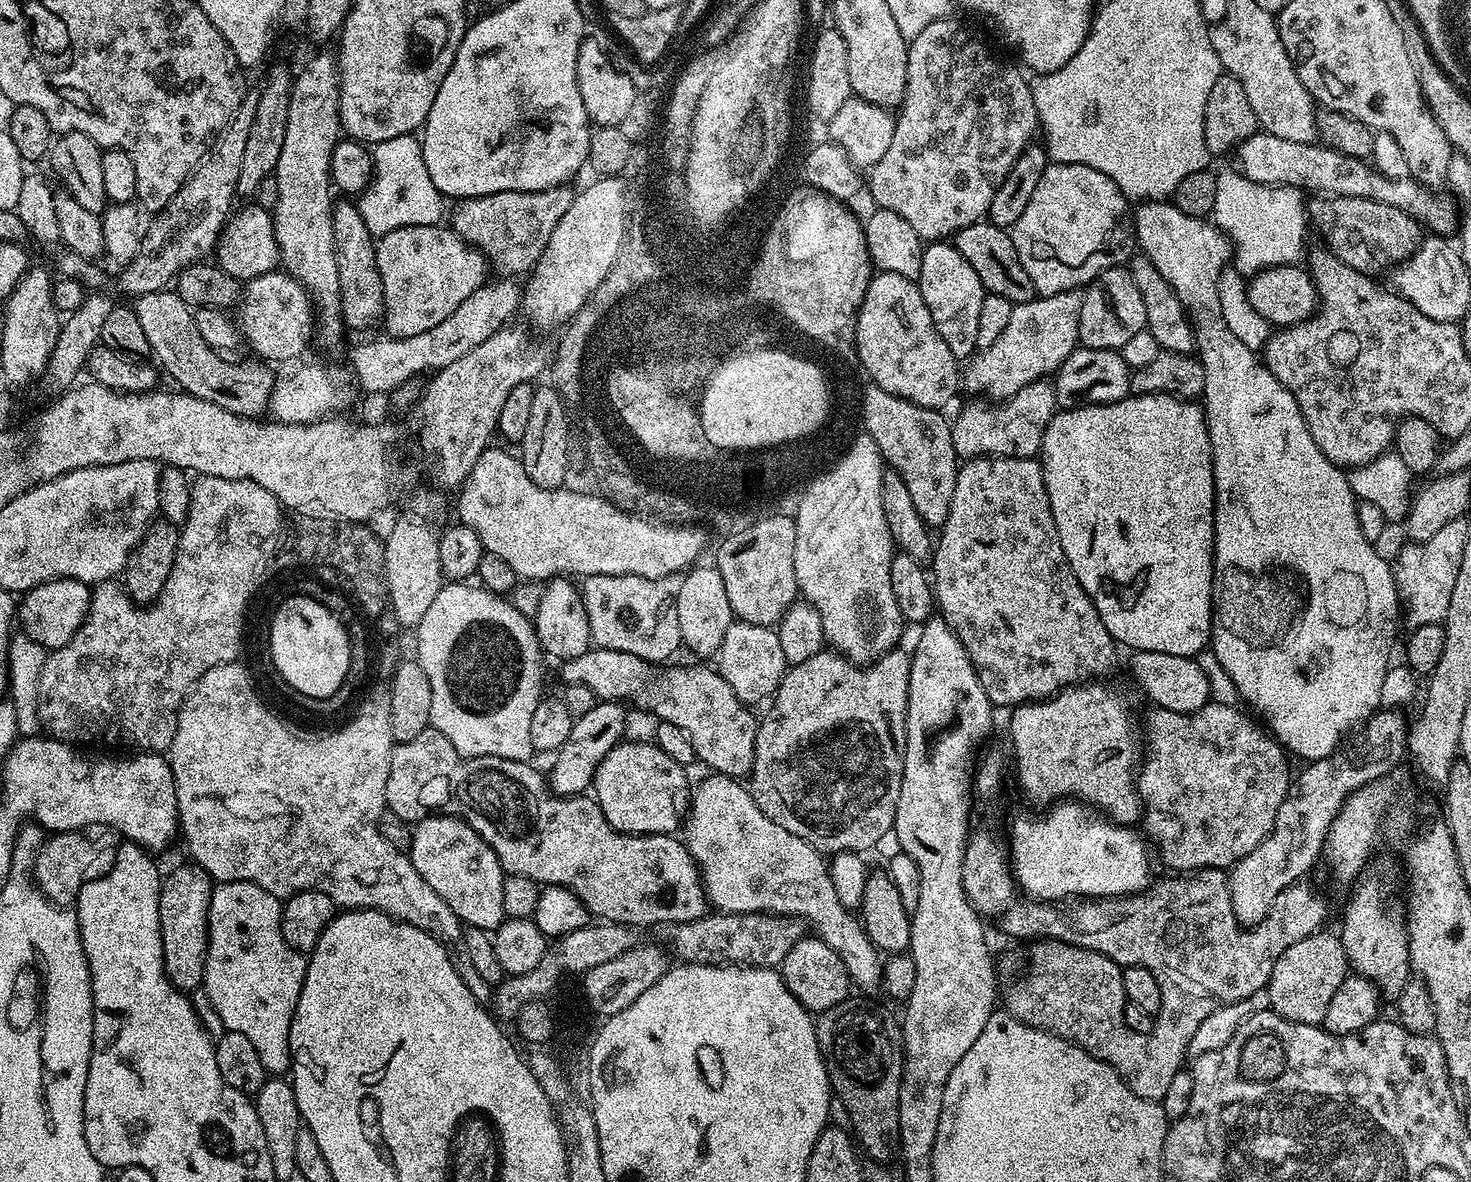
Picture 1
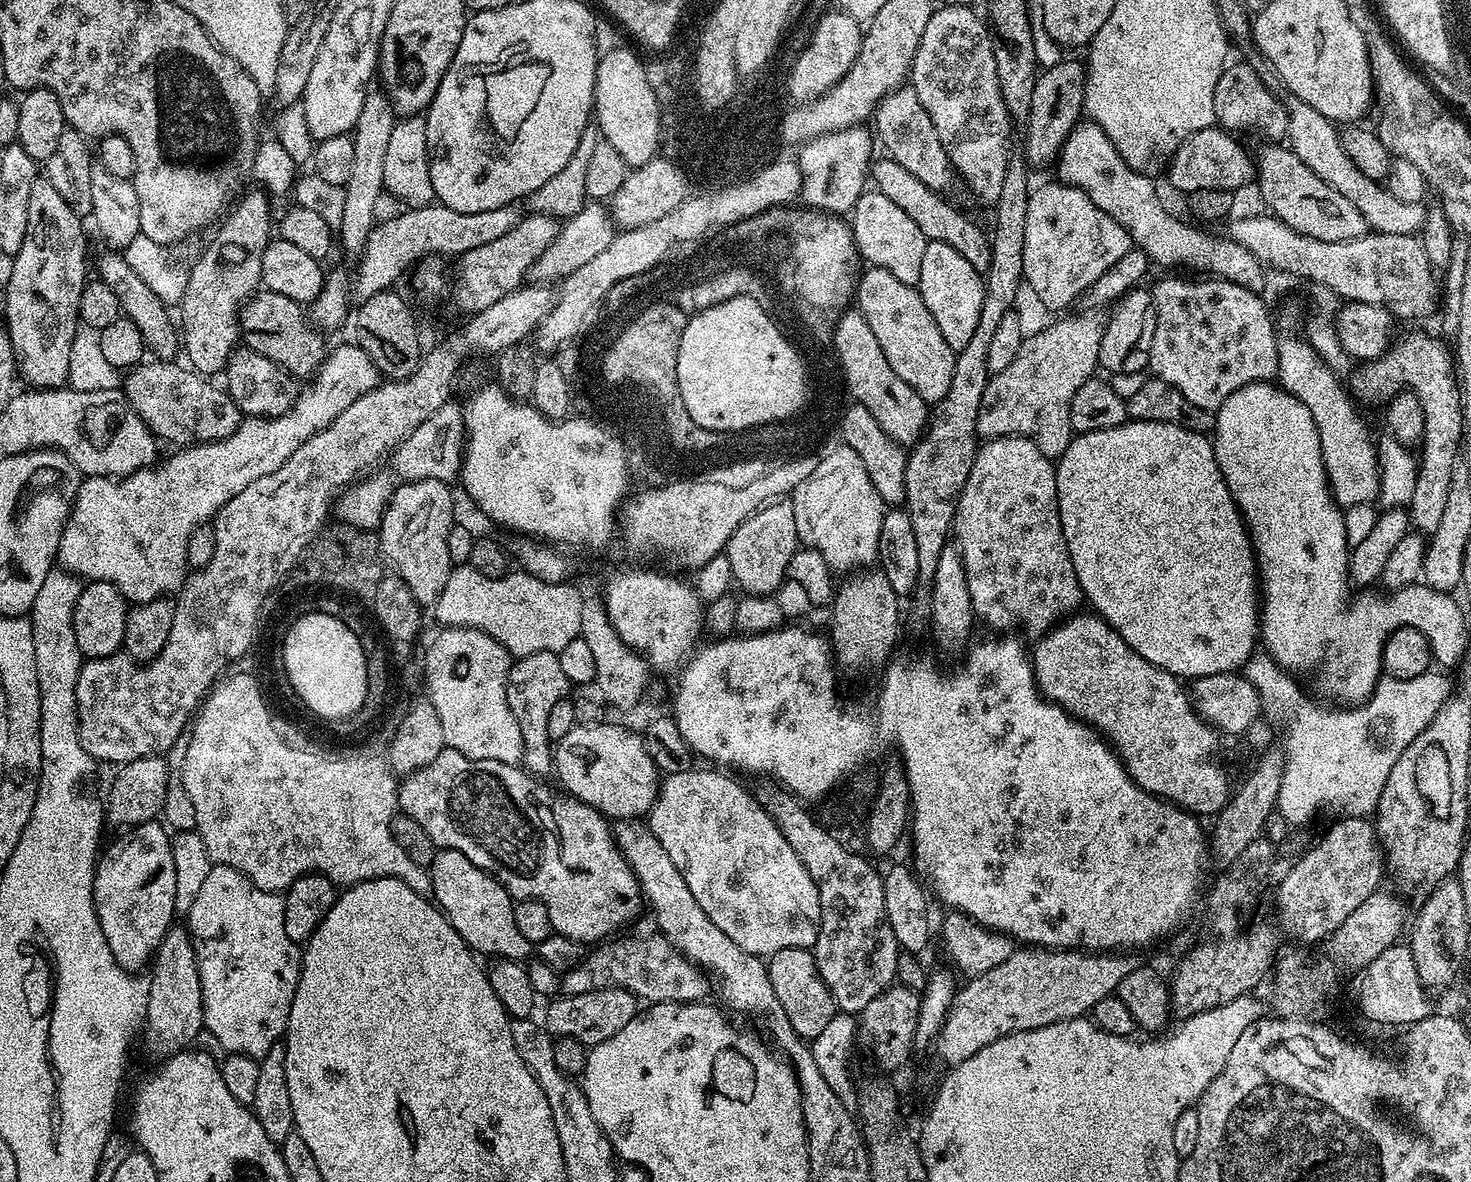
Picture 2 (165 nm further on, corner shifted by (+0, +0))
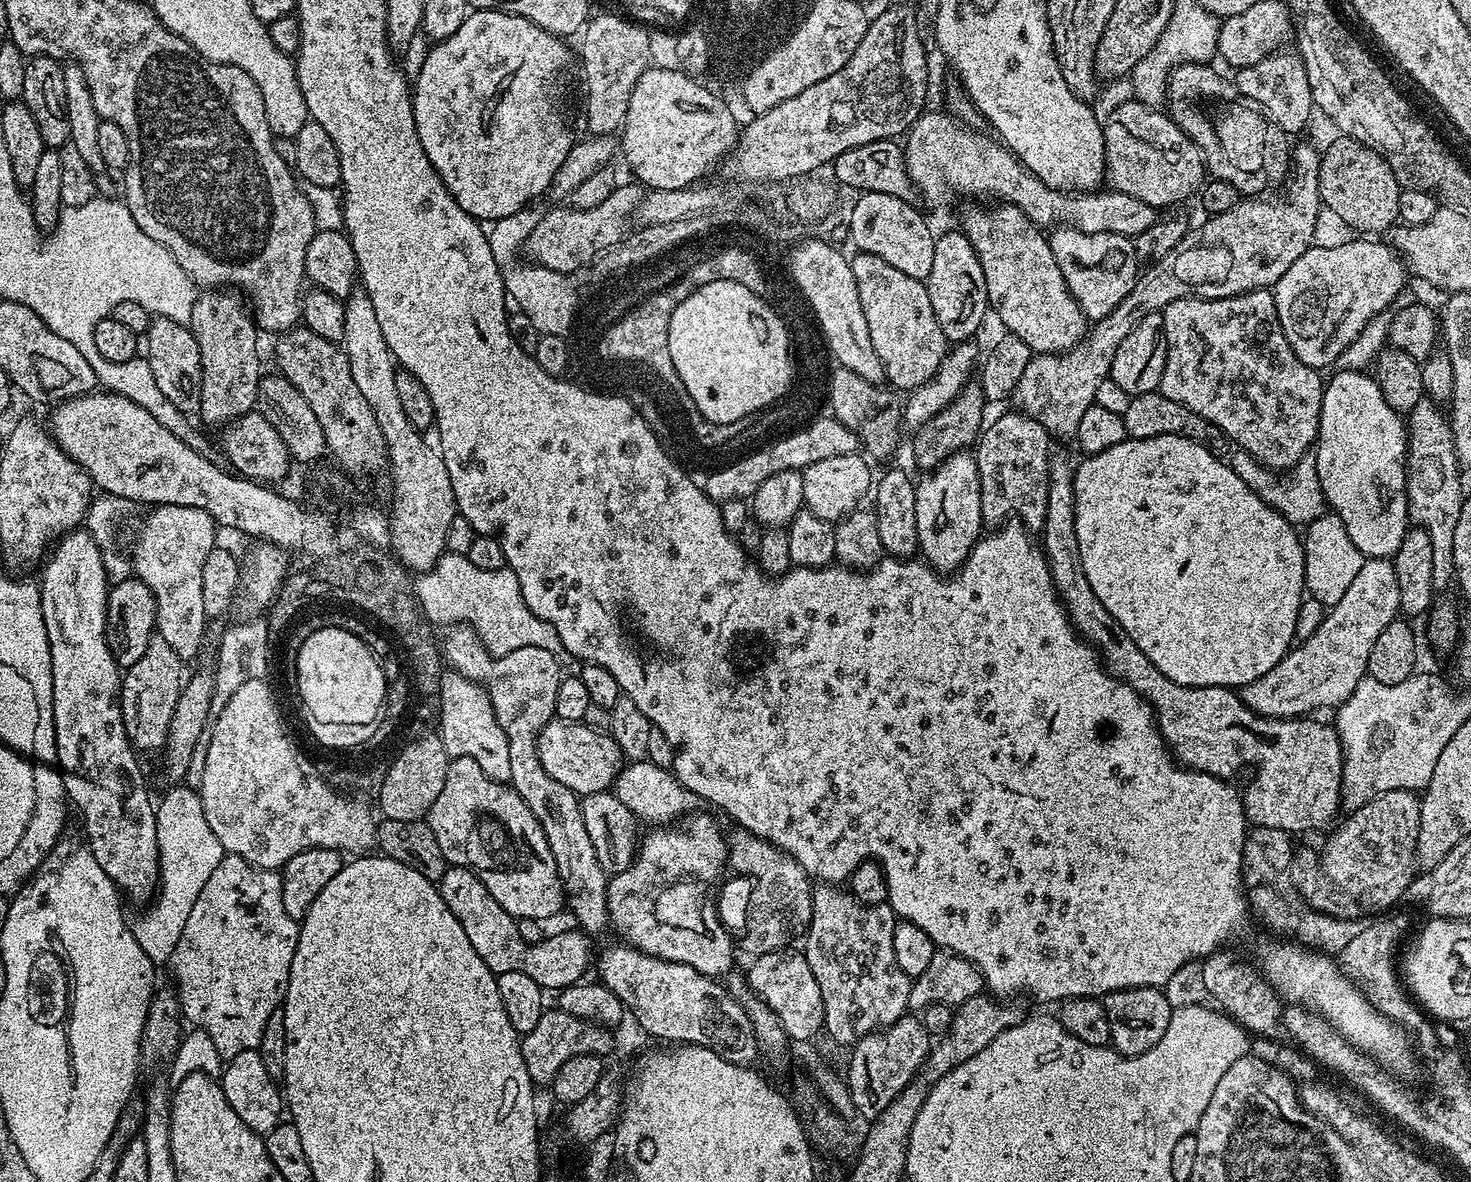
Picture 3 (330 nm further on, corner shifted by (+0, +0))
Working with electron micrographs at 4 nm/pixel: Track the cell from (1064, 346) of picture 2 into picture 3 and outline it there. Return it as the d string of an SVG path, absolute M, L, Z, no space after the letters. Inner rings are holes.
M1300 144L1290 152L1290 175L1286 180L1288 196L1268 196L1272 194L1257 194L1242 198L1230 210L1226 210L1217 216L1209 215L1205 224L1189 227L1188 232L1170 250L1170 254L1162 254L1160 260L1153 260L1147 265L1148 268L1136 277L1136 284L1122 298L1122 302L1106 318L1095 321L1085 339L1072 347L1069 352L1054 353L1041 352L1033 355L1032 361L1026 366L1022 378L1014 393L1015 407L1023 415L1029 416L1034 422L1038 422L1053 437L1075 437L1078 430L1078 421L1082 414L1086 414L1089 406L1096 403L1098 385L1109 379L1114 354L1118 354L1118 346L1126 339L1126 334L1146 318L1151 312L1163 313L1170 302L1187 296L1201 296L1207 300L1218 298L1230 298L1241 296L1247 292L1253 292L1259 288L1271 289L1282 278L1282 274L1293 266L1294 262L1302 254L1311 248L1316 239L1316 223L1320 220L1322 205L1320 203L1320 191L1318 190L1318 170L1320 169L1320 152L1312 149L1308 144Z

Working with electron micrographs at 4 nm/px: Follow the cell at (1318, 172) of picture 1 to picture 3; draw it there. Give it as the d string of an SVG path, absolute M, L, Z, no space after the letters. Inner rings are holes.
M1129 98L1125 104L1118 105L1108 117L1103 117L1102 129L1106 180L1115 191L1130 194L1130 198L1138 198L1151 208L1163 210L1186 199L1192 191L1193 195L1205 183L1204 155L1198 150L1196 143L1175 124L1167 111L1157 110L1135 98Z

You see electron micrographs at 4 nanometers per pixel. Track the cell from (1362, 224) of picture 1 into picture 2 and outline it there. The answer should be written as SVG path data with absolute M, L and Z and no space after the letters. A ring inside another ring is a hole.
M1268 142L1263 146L1265 148L1261 150L1260 156L1258 152L1254 163L1258 173L1258 184L1260 180L1260 196L1268 207L1265 209L1271 215L1277 216L1286 226L1298 230L1298 234L1306 234L1318 242L1346 242L1365 235L1366 225L1354 202L1348 201L1343 194L1338 194L1334 186L1322 182L1322 178L1318 178L1318 174L1314 174L1314 170L1310 170L1310 166L1306 166L1306 162L1302 162L1302 158L1298 158L1298 154L1294 154L1291 148L1276 142Z

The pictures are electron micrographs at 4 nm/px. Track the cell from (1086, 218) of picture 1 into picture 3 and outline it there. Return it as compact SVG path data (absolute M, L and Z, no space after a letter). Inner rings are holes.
M1067 226L1057 227L1053 232L1056 233L1051 233L1050 239L1054 262L1058 262L1058 270L1062 270L1062 278L1066 280L1074 302L1078 302L1089 322L1106 318L1106 314L1113 312L1136 284L1138 257L1135 243L1122 234L1088 234Z

